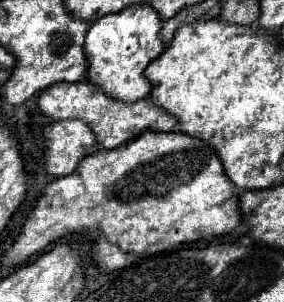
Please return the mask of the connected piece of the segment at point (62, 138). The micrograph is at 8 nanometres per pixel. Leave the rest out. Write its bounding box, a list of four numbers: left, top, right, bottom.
[45,119,97,175]

